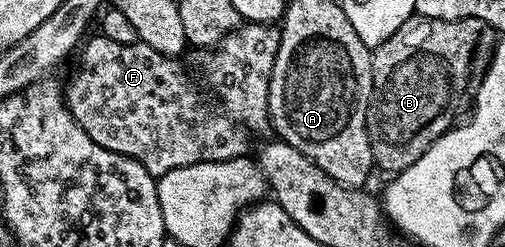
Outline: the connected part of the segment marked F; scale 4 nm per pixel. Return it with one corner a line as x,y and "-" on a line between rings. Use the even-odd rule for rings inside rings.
245,23
205,55
208,57
204,60
204,76
208,79
213,94
224,103
225,113
215,112
188,85
188,80
180,73
175,59
166,57
141,42
133,43
120,45
108,36
94,37
88,45
83,45
85,48
80,56
80,65
77,66
72,81
66,84
66,103
70,114
78,126
82,126
82,130
86,130
86,134
98,142
98,146
123,156
133,156
138,163
146,166
152,176
159,178
182,166
243,157
248,148
248,136
244,133
244,128
249,128
252,132
269,131
270,74
274,70
274,58
280,45
279,27

